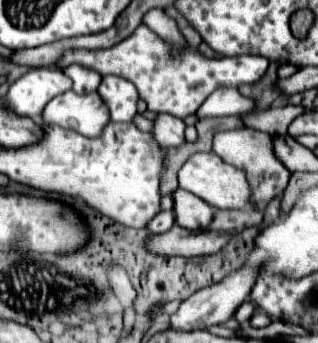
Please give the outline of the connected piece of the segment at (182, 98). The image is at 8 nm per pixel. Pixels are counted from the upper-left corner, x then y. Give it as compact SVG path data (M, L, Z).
M145 24L137 26L137 30L123 42L115 44L113 48L107 48L103 52L69 52L67 56L63 56L63 60L59 60L59 68L65 68L69 64L83 64L85 68L91 68L95 72L99 72L101 76L121 76L125 80L131 80L139 92L139 98L147 102L147 108L157 112L157 114L171 114L177 118L185 118L189 114L195 114L197 108L203 104L203 100L219 88L239 88L243 84L255 84L263 78L269 60L263 56L233 56L233 58L207 58L203 56L197 48L185 46L183 50L179 46L169 44L167 40L163 40L161 36L157 36L151 28L147 28Z

